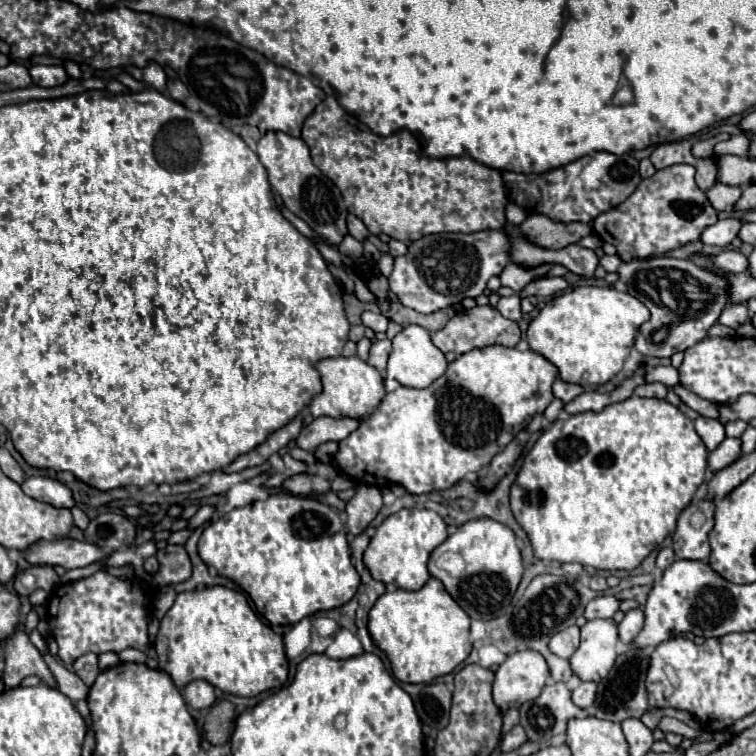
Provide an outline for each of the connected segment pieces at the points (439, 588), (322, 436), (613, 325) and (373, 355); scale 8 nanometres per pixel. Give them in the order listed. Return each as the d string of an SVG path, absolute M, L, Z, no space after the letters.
M429 578L427 584L415 592L409 592L409 590L385 592L369 610L369 634L373 642L387 654L395 678L401 682L411 682L411 684L433 682L437 676L445 676L453 672L469 656L471 652L470 624L469 616L449 596L449 592L443 588L443 584L437 578Z
M331 416L315 418L297 436L297 446L313 452L315 446L319 446L321 442L329 442L329 440L339 442L339 440L347 438L353 430L357 430L359 424L361 424L361 420L349 418L349 416L345 416L345 418L331 418Z
M579 286L541 308L527 328L527 342L533 352L547 358L559 370L563 382L597 386L619 374L639 324L645 320L649 320L649 310L631 294L617 292L611 286Z
M387 338L385 340L375 340L371 350L369 350L369 360L367 362L383 374L389 354L391 354L391 340L387 340Z

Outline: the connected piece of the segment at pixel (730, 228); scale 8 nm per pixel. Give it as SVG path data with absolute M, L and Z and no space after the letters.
M723 218L723 220L715 222L713 226L705 228L701 234L701 240L705 246L725 248L727 244L731 244L737 238L741 226L743 226L743 222L739 218Z

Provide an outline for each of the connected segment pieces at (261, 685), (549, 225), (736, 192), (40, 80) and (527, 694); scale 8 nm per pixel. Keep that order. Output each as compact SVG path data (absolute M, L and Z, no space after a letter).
M211 586L193 592L177 594L175 604L165 614L159 626L159 634L155 640L155 650L159 658L159 668L169 672L177 688L185 688L193 680L205 680L211 686L235 694L235 696L257 696L265 690L279 688L287 682L289 662L283 648L283 638L275 634L249 606L243 592Z
M531 214L525 222L519 224L519 230L525 238L541 248L565 248L569 244L577 244L583 236L591 234L591 228L583 222L553 222L543 214Z
M717 182L711 190L707 190L707 198L717 212L733 212L737 200L741 198L741 188Z
M37 64L29 72L31 72L31 78L33 78L33 84L35 86L43 86L43 88L63 86L69 80L69 76L67 76L63 66L43 66L43 64Z
M535 650L513 652L495 672L493 700L501 712L519 708L541 694L549 676L549 666Z

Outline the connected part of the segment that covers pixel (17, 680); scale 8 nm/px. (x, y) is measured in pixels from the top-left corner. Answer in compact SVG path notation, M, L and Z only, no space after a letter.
M19 624L15 632L5 640L5 688L17 688L23 682L23 678L31 674L39 676L45 684L55 686L55 680L49 668L45 666L41 652L31 644L25 626Z

